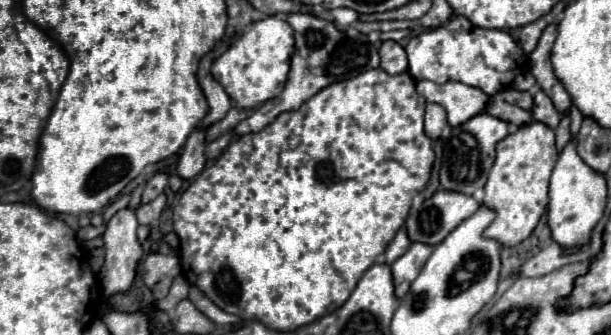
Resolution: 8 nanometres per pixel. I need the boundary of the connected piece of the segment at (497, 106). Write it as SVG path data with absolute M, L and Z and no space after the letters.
M507 88L507 90L501 90L493 96L489 96L485 112L493 114L501 120L507 120L511 124L523 126L533 120L531 108L533 108L533 96L529 92Z

